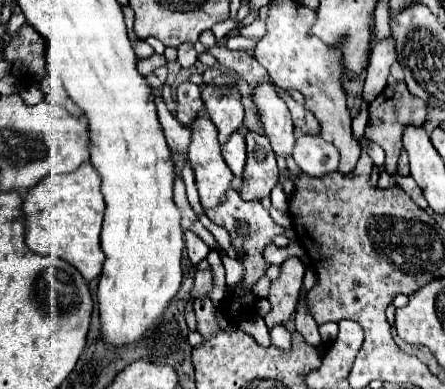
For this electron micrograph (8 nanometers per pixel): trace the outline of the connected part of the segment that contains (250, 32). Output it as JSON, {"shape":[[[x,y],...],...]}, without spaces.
{"shape":[[[259,19],[259,21],[255,21],[255,23],[251,23],[251,25],[245,26],[241,29],[235,28],[225,36],[225,39],[227,40],[237,35],[253,37],[253,39],[261,39],[261,37],[265,35],[265,21]]]}

